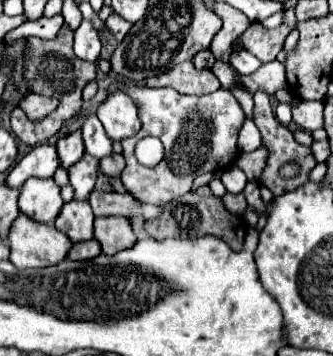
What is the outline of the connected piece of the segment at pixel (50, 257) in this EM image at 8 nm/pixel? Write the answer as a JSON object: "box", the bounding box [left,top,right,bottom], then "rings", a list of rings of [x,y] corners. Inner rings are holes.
{"box":[8,214,70,268],"rings":[[[20,214],[10,226],[8,234],[10,262],[18,268],[44,268],[58,264],[66,258],[70,242],[66,234],[54,230],[54,226],[38,224]]]}

